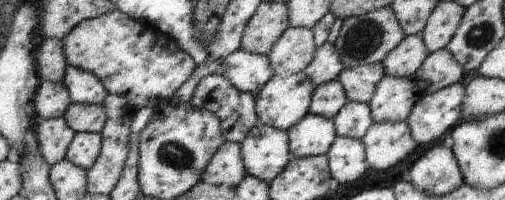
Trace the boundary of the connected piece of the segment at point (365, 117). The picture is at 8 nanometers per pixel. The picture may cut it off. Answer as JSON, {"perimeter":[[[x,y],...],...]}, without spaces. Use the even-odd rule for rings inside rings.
{"perimeter":[[[348,102],[334,118],[337,136],[362,140],[374,123],[370,108],[362,102]]]}

